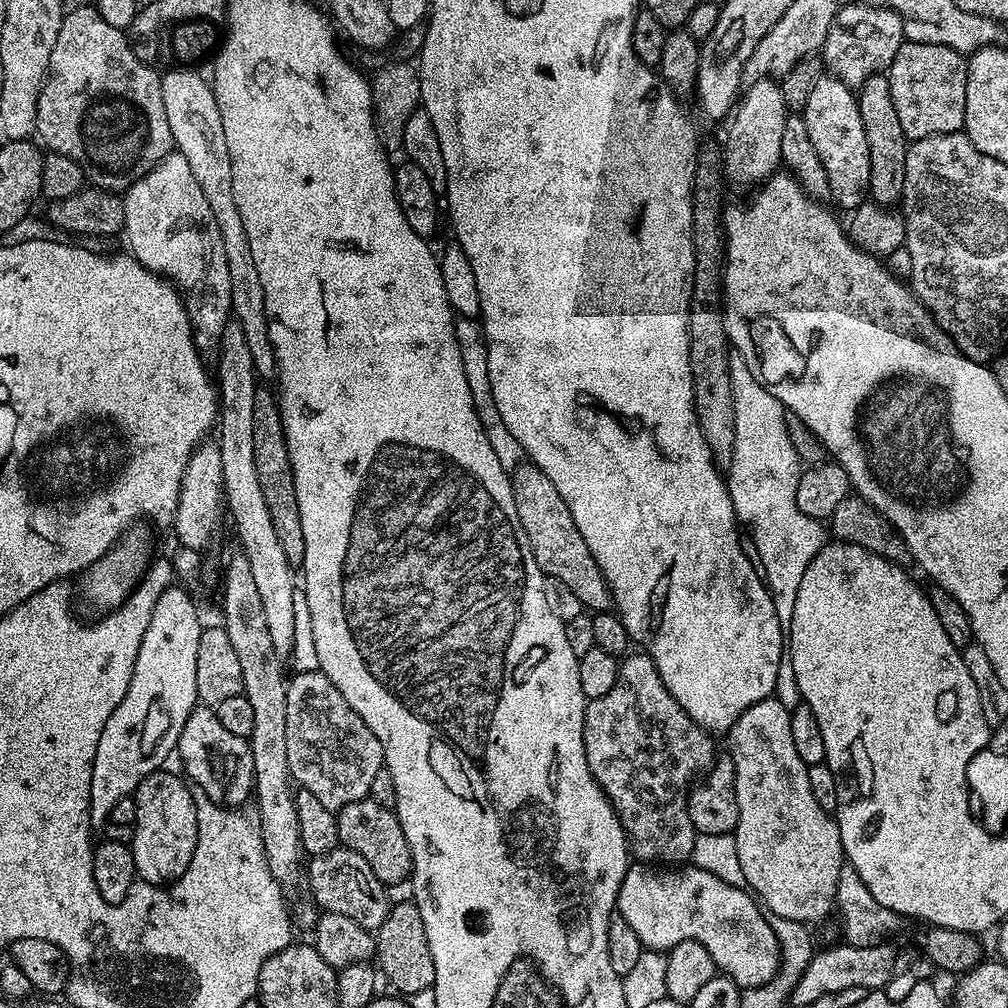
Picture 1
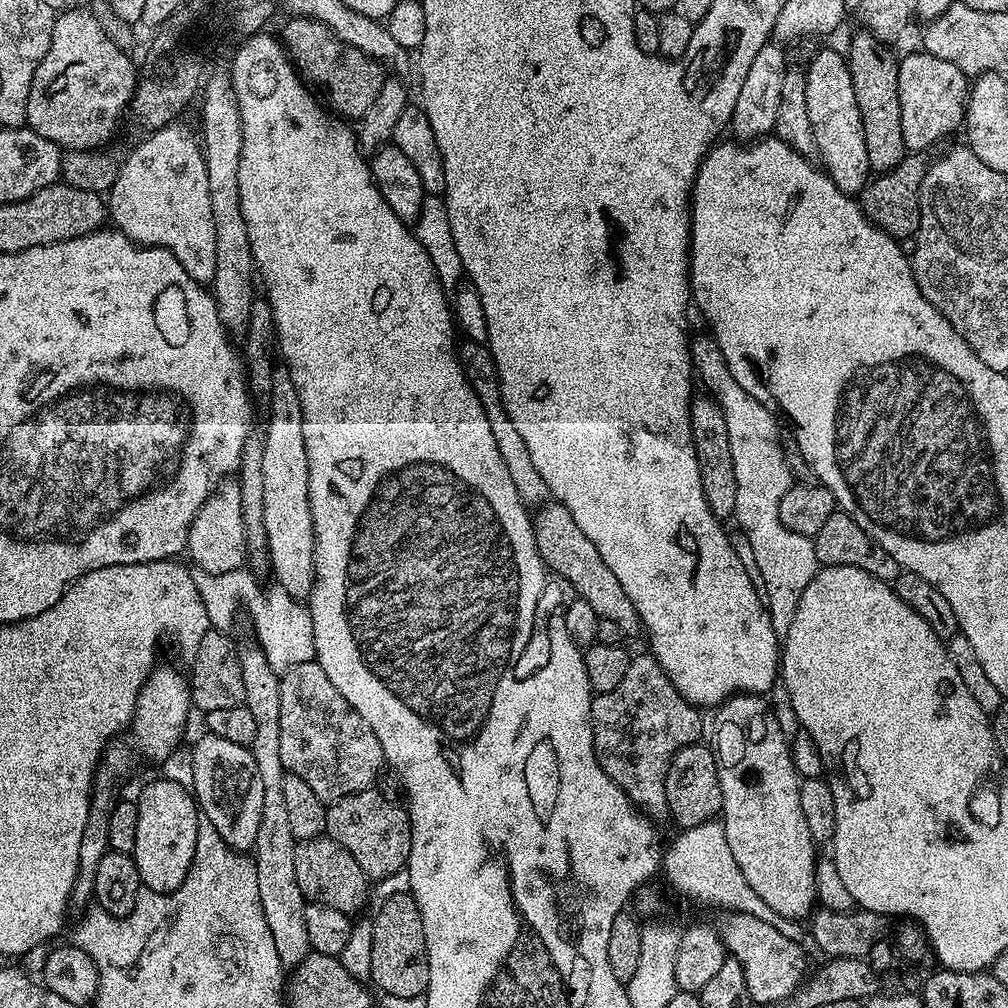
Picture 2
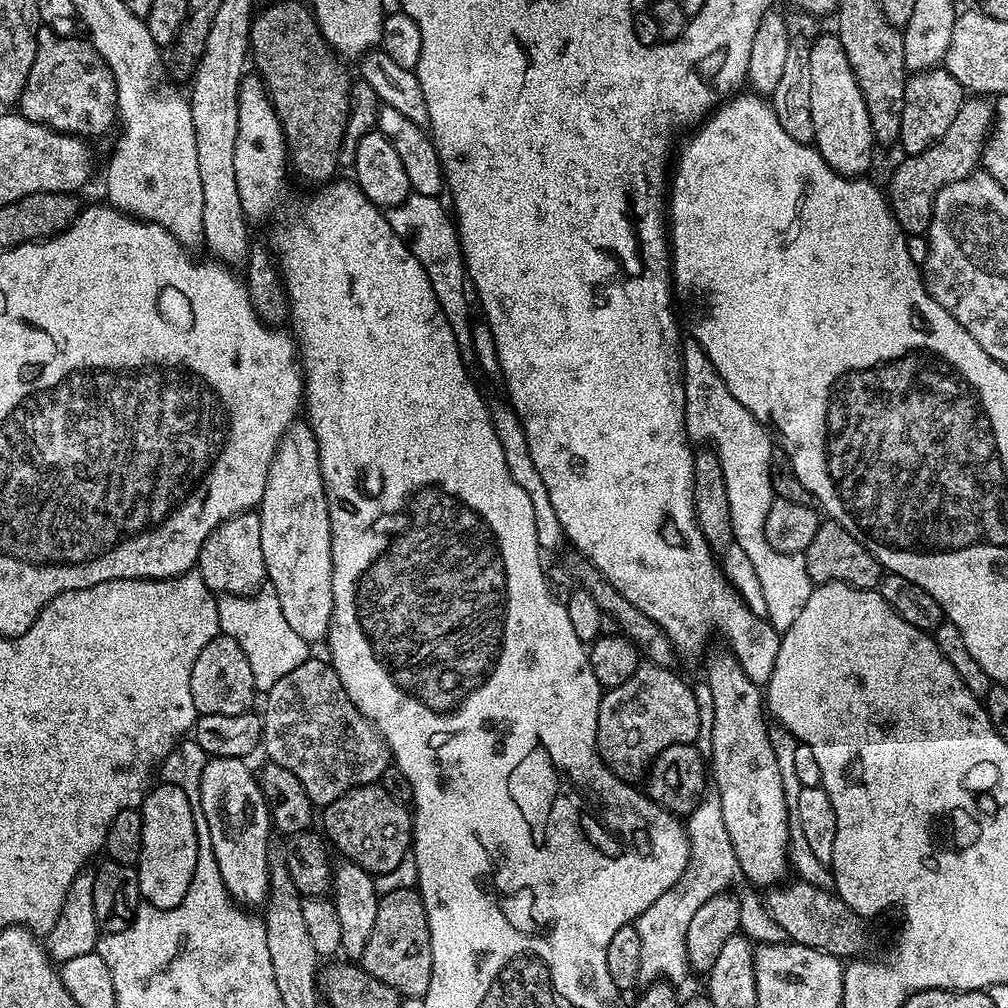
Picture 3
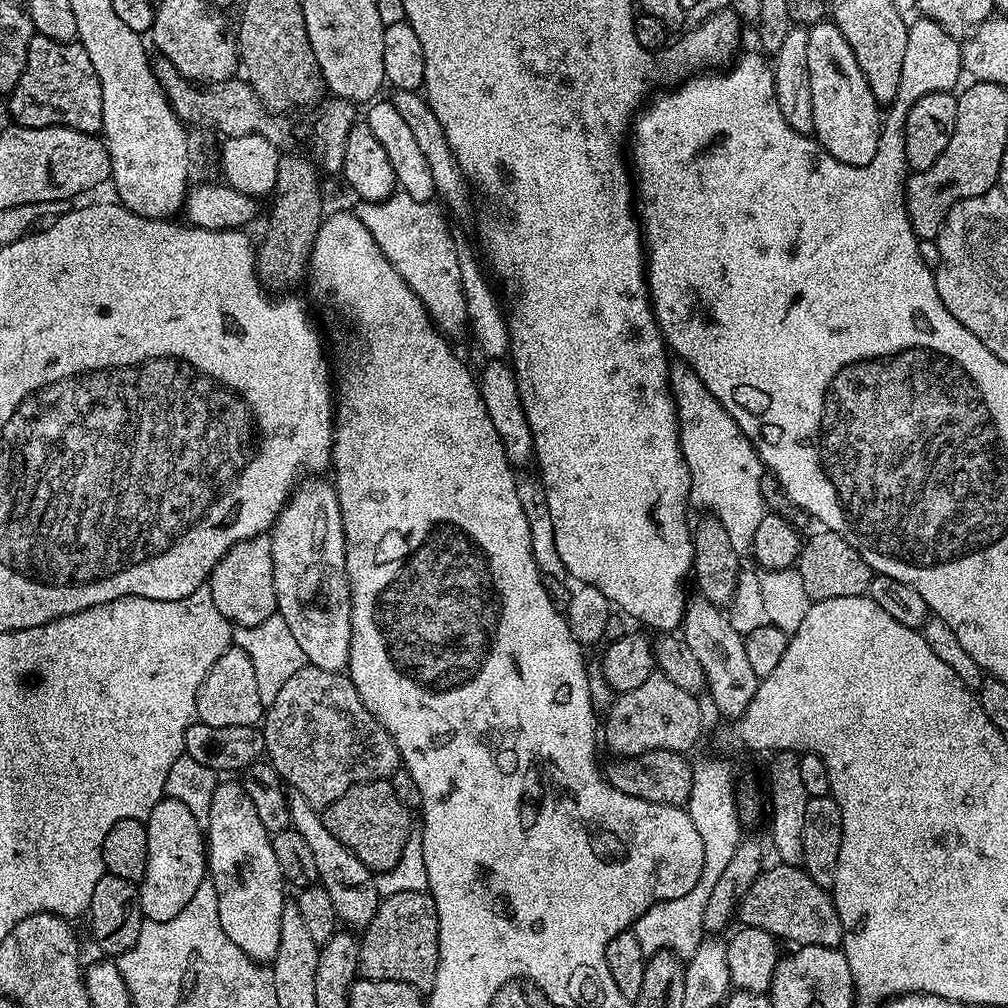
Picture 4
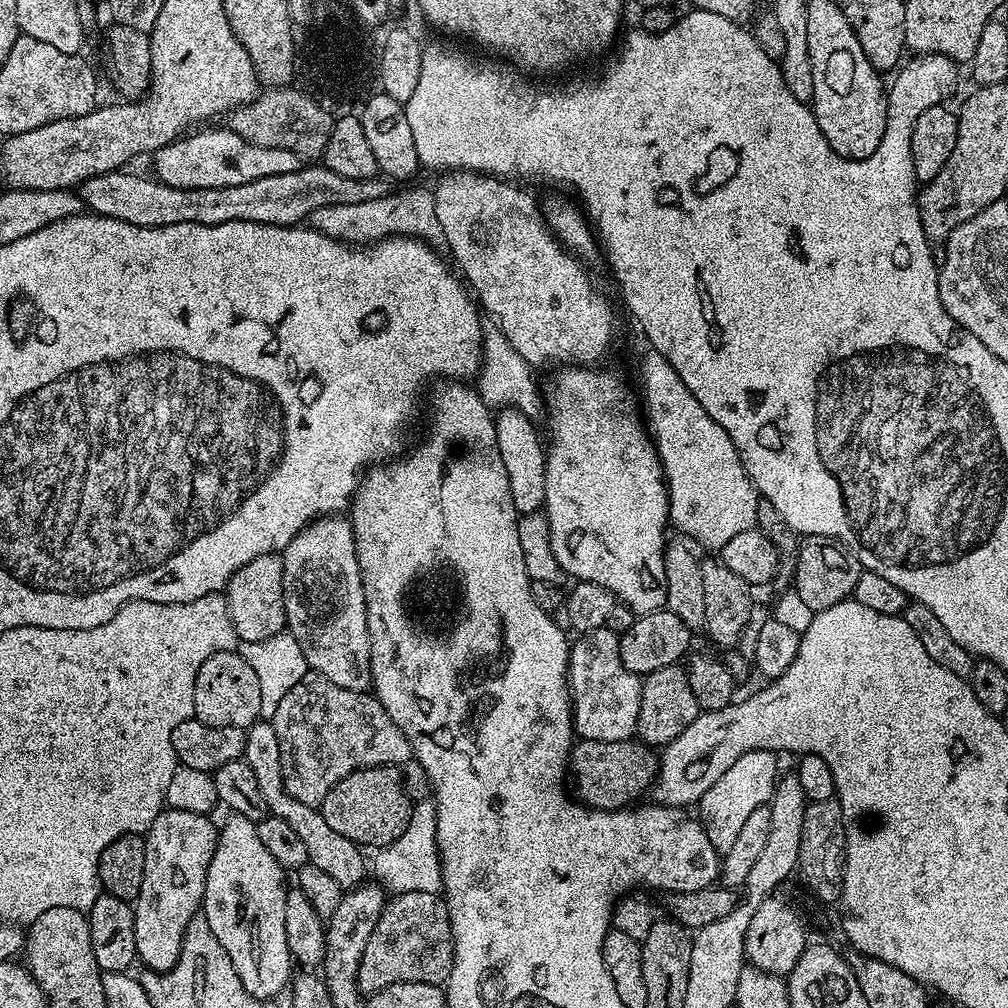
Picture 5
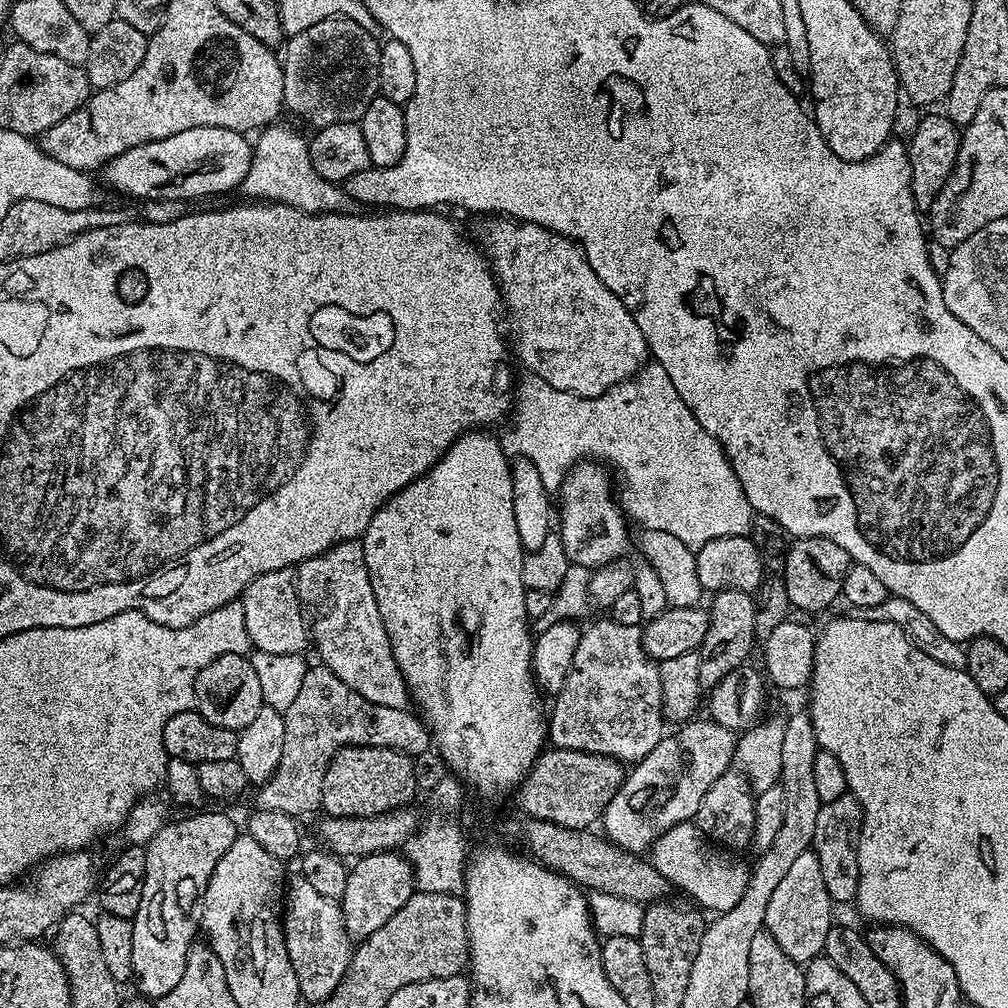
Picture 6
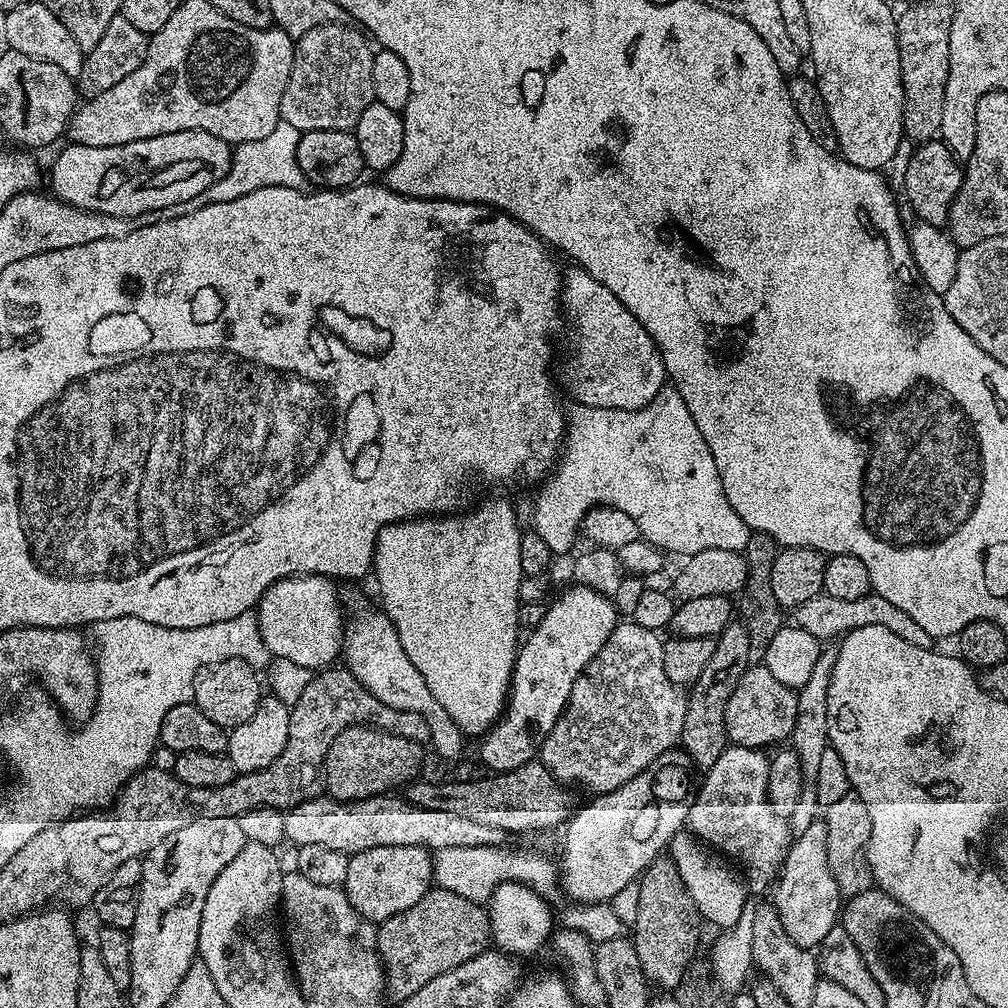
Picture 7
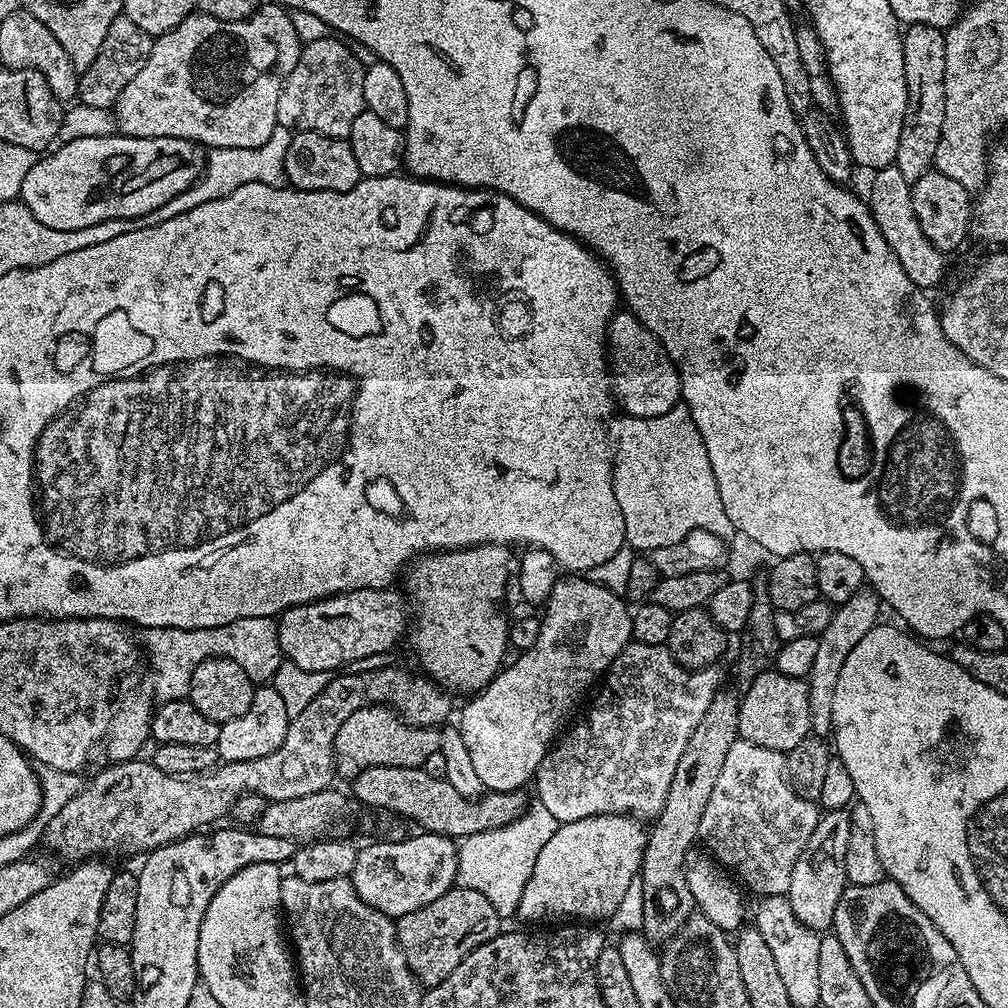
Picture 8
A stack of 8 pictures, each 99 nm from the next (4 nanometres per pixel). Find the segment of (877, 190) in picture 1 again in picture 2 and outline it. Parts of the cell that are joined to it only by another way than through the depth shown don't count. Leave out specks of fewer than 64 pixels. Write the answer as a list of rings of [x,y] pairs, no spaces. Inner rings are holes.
[[[867,30],[852,40],[852,45],[846,48],[848,69],[854,82],[854,102],[858,102],[858,114],[862,118],[862,134],[866,138],[866,158],[870,158],[872,172],[890,172],[904,161],[906,149],[902,138],[902,106],[898,102],[898,66],[900,65],[897,53],[892,53],[885,41],[878,39]]]

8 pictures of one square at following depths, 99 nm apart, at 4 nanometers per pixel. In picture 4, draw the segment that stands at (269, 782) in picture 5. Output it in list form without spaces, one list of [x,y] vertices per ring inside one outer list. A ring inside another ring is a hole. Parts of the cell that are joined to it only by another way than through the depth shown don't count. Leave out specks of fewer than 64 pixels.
[[[289,791],[286,796],[286,807],[291,827],[295,828],[298,834],[302,834],[302,838],[306,838],[306,846],[310,846],[318,883],[326,890],[326,894],[330,894],[337,921],[344,923],[345,920],[349,924],[345,924],[349,929],[363,930],[376,913],[382,899],[376,889],[372,869],[365,866],[362,858],[358,858],[358,854],[342,846],[342,842],[338,842],[338,838],[334,838],[330,830],[326,830],[323,815],[314,806],[310,806],[310,802],[302,798],[302,794]]]

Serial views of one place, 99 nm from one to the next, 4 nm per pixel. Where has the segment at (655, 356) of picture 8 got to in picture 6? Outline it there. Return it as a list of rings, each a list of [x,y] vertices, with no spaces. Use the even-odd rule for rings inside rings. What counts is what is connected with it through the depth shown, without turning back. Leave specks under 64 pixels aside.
[[[481,220],[484,221],[477,226],[474,240],[500,285],[502,308],[505,313],[508,311],[506,328],[515,359],[517,356],[531,375],[542,378],[542,382],[548,382],[556,390],[566,390],[580,397],[600,397],[644,367],[650,353],[646,338],[642,338],[642,330],[638,330],[638,322],[634,322],[618,294],[594,274],[594,266],[590,266],[577,241],[525,220]]]

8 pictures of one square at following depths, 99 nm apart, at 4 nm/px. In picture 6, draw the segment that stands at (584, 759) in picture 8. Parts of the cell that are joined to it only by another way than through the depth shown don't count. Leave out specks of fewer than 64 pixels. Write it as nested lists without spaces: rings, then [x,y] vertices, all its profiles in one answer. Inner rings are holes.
[[[609,618],[596,620],[580,633],[578,650],[570,662],[566,682],[555,693],[552,717],[546,720],[546,736],[553,748],[578,750],[599,756],[609,756],[631,766],[646,758],[666,734],[666,717],[662,711],[662,684],[657,661],[649,658],[640,641],[641,629],[634,625],[622,626]]]

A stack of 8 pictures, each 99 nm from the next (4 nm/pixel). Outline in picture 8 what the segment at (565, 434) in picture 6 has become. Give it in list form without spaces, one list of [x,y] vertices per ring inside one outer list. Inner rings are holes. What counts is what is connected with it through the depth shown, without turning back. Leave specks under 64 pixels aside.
[[[677,406],[654,418],[625,414],[620,418],[614,424],[612,485],[626,522],[627,547],[649,554],[658,547],[682,542],[694,530],[731,537],[734,529],[722,510],[722,498],[718,498],[706,442],[702,442],[688,409]]]

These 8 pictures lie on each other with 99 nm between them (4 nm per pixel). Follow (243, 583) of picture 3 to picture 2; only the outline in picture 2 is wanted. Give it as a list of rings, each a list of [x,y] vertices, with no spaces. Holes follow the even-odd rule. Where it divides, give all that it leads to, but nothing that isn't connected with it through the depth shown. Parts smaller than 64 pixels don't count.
[[[232,482],[218,494],[209,496],[208,501],[198,510],[194,522],[188,528],[187,555],[192,555],[192,564],[210,574],[225,574],[227,571],[245,567],[249,559],[246,526],[242,518],[242,498],[239,483]]]

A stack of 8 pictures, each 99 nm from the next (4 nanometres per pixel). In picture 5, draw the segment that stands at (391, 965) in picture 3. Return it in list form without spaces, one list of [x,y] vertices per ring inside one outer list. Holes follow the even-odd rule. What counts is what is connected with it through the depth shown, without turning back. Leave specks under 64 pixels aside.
[[[421,892],[393,895],[385,903],[370,942],[362,948],[358,986],[362,993],[371,994],[402,982],[443,985],[453,962],[452,927],[443,895]]]

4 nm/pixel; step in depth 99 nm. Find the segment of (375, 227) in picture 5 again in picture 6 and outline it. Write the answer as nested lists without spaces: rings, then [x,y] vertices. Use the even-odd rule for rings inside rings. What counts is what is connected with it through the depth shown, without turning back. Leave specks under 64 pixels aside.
[[[269,126],[255,138],[249,173],[238,187],[244,198],[259,198],[264,202],[289,204],[303,212],[342,212],[350,201],[340,184],[323,180],[314,170],[308,153],[308,140],[300,137],[292,128]]]

